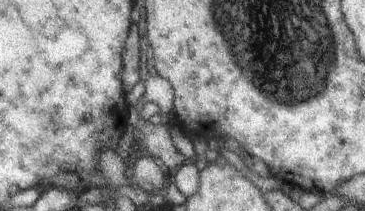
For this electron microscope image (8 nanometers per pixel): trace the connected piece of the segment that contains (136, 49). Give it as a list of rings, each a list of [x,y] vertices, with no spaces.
[[[134,23],[134,31],[130,31],[130,45],[126,45],[126,67],[121,75],[122,87],[126,93],[134,85],[142,85],[146,81],[146,73],[142,73],[142,29]]]

